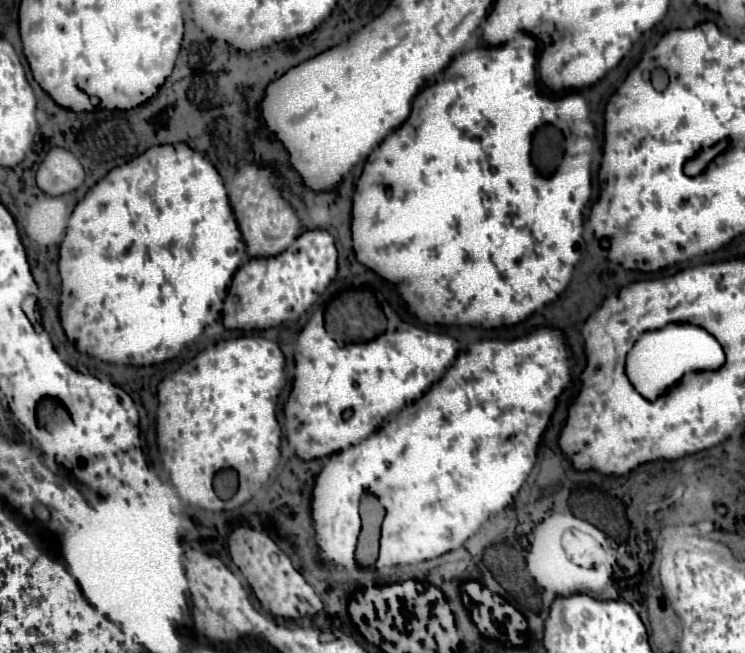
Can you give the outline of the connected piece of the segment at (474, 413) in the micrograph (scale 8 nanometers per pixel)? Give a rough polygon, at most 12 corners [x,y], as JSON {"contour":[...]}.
{"contour":[[566,337],[478,341],[318,473],[328,563],[358,501],[376,567],[460,547],[504,511],[574,385]]}

